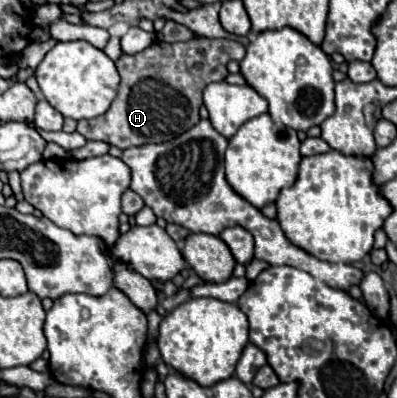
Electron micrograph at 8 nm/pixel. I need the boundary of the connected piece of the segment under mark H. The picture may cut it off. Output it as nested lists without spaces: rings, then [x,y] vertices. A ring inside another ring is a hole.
[[[210,38],[182,42],[182,50],[178,44],[174,48],[162,42],[154,42],[144,52],[122,54],[116,60],[116,68],[122,78],[116,100],[106,114],[92,120],[80,120],[78,132],[86,140],[100,140],[122,150],[168,142],[190,130],[200,120],[198,108],[202,104],[204,88],[210,82],[226,80],[226,64],[230,60],[240,62],[242,58],[244,46],[240,42]]]

